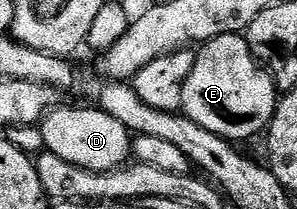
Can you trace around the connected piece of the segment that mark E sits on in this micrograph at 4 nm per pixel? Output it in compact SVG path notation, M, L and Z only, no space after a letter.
M226 34L202 43L195 54L193 72L185 80L182 113L208 132L242 144L270 126L281 97L271 73L258 62L243 34Z

